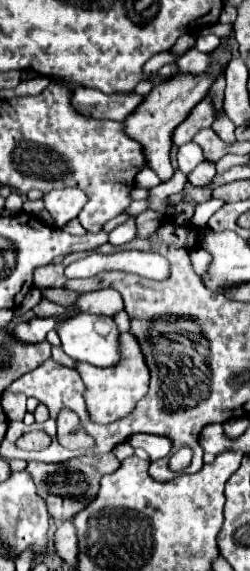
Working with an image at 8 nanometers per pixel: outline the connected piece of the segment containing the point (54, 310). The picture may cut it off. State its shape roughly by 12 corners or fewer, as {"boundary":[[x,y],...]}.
{"boundary":[[43,299],[33,307],[37,315],[59,315],[65,307]]}

